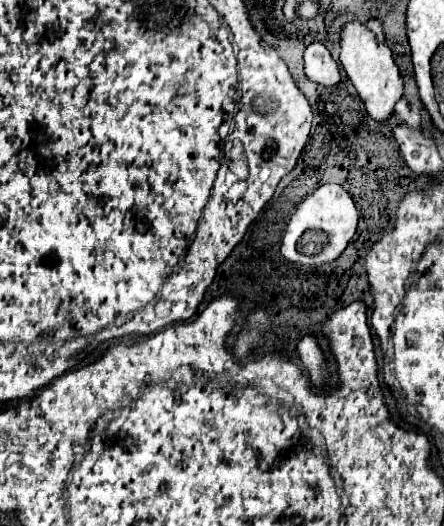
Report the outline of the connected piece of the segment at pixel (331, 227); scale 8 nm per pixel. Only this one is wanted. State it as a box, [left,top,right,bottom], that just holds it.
[280,184,358,266]

